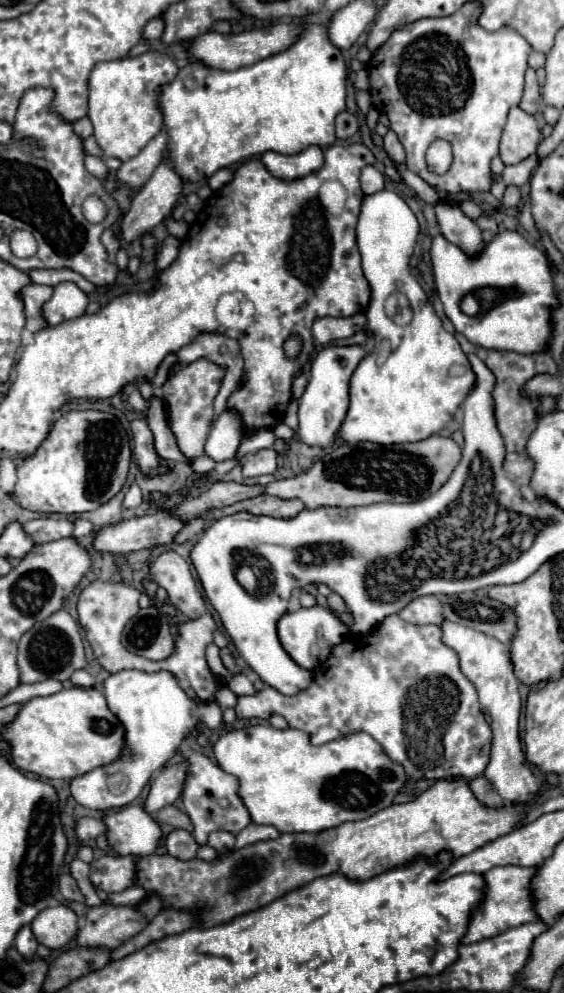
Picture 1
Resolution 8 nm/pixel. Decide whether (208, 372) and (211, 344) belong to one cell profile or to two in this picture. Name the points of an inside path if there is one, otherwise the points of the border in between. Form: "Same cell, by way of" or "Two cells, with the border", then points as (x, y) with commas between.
Two cells, with the border (182, 366), (194, 363), (197, 359), (205, 358), (224, 367), (226, 371), (225, 378), (215, 399)

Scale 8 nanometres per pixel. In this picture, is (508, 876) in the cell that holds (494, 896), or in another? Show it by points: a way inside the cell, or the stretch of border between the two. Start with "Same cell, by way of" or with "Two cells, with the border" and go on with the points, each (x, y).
Same cell, by way of (497, 880)

